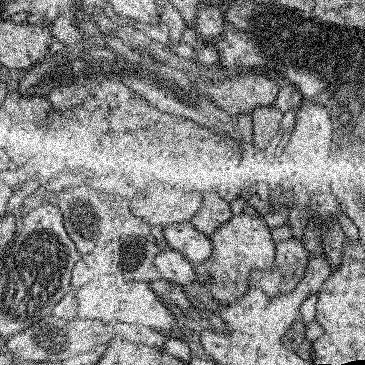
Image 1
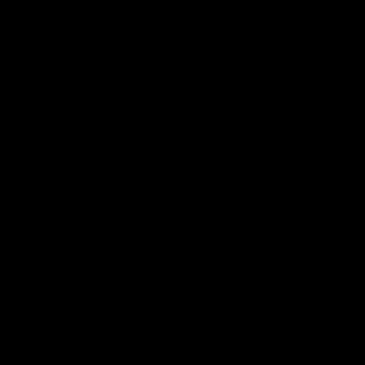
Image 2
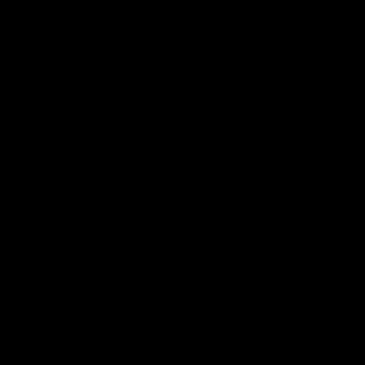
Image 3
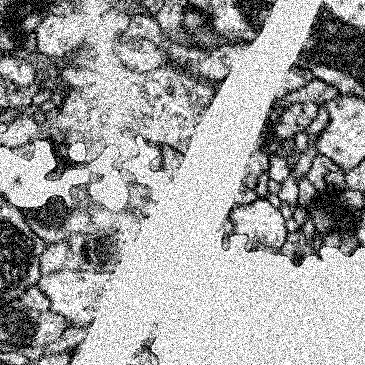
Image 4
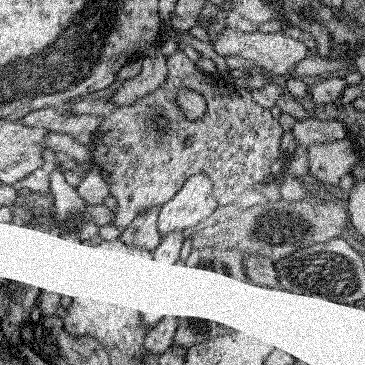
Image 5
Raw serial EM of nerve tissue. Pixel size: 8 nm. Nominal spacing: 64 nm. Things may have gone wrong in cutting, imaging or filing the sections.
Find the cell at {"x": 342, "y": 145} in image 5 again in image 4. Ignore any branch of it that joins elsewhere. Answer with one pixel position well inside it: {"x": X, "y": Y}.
{"x": 164, "y": 106}

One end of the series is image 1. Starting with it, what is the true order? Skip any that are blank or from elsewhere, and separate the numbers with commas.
1, 4, 5

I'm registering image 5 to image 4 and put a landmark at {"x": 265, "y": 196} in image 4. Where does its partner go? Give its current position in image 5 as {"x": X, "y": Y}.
{"x": 110, "y": 234}

